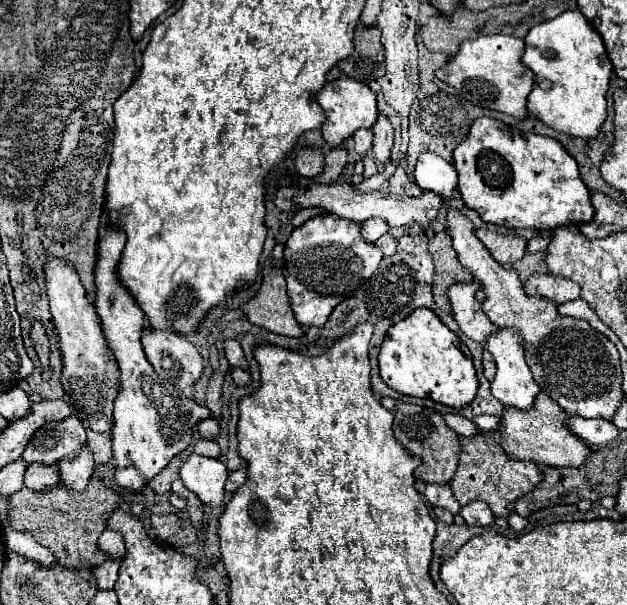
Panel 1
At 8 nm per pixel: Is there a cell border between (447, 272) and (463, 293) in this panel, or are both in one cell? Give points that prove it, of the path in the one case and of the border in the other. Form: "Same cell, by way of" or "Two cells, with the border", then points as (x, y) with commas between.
Two cells, with the border (452, 313), (450, 299), (449, 297), (447, 297), (447, 291), (455, 283), (470, 283), (473, 282), (475, 279)

